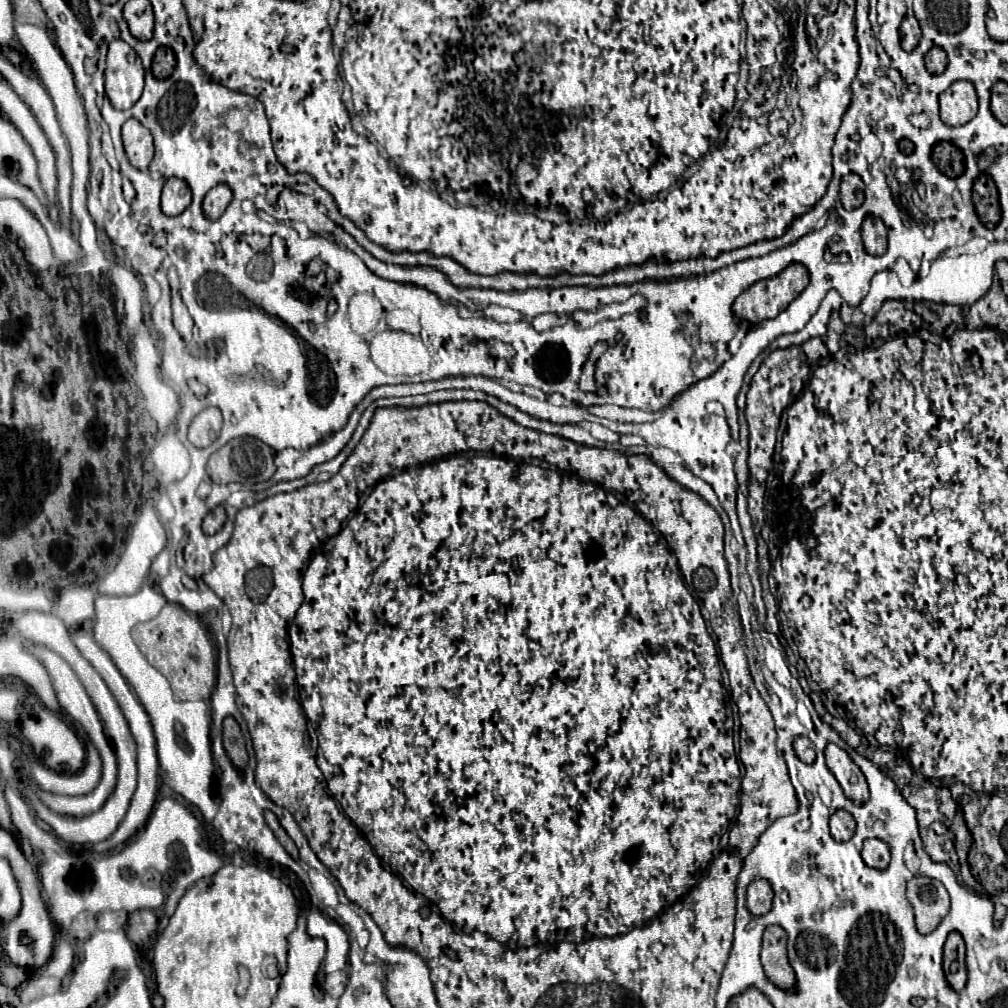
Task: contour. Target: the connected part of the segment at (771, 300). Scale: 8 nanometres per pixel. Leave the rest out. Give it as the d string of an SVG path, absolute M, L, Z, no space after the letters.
M794 262L780 274L752 284L736 298L732 310L740 320L758 324L760 320L778 316L808 284L810 276L806 266Z

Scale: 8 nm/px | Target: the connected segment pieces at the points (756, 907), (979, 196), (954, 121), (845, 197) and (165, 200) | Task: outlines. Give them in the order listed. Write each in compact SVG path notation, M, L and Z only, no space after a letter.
M758 878L750 882L746 892L746 906L754 916L766 914L772 908L772 898L774 898L774 890L768 880Z
M980 172L972 186L972 202L976 208L976 214L980 216L982 224L986 228L994 228L998 224L998 216L1002 212L1000 208L1000 194L998 188L988 172Z
M958 80L940 94L940 118L948 126L966 124L976 116L976 112L978 112L978 96L972 82Z
M848 174L840 182L840 200L846 210L858 208L864 202L864 182L856 174Z
M166 178L162 190L162 212L166 216L178 216L190 206L190 202L192 202L192 192L188 184L180 178Z

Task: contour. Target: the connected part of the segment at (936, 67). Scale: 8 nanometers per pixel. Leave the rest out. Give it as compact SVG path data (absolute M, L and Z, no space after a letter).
M934 46L932 50L926 52L924 56L924 62L926 62L926 68L930 74L942 74L948 60L946 60L946 52L940 48L940 46Z

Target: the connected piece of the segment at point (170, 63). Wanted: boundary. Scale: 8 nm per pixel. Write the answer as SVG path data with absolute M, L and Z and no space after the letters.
M160 46L160 48L156 50L154 62L152 62L152 72L154 72L154 76L160 78L160 80L162 80L162 78L168 78L168 76L172 74L174 66L176 66L176 56L174 56L174 52L172 52L170 48L166 48L166 46Z

